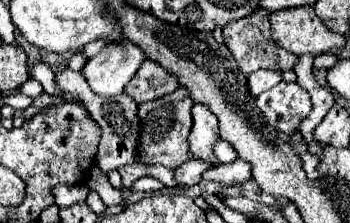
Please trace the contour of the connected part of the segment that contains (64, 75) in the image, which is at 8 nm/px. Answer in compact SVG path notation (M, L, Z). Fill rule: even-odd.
M64 68L56 74L56 84L70 92L72 96L76 96L78 100L84 102L86 110L90 112L92 120L96 120L96 124L100 124L102 128L102 136L100 136L100 144L98 144L98 154L96 154L96 164L102 168L102 172L108 172L112 168L118 168L122 164L134 164L138 162L138 152L136 152L136 144L138 144L138 134L140 134L140 120L138 120L138 104L128 96L128 94L120 94L120 96L112 96L112 98L104 98L104 96L96 96L88 84L84 82L84 76L80 72L74 72L70 68Z

